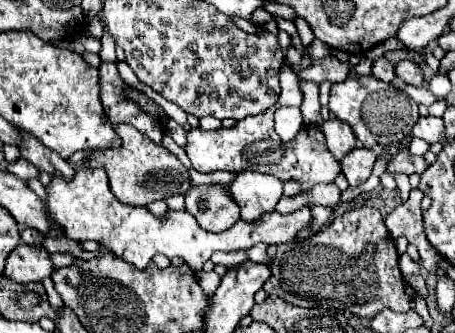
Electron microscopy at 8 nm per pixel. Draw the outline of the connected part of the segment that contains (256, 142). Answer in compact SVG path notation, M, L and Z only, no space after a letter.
M289 64L281 66L279 72L281 80L281 96L275 106L271 106L267 112L239 120L231 128L219 128L213 132L205 132L201 128L193 128L187 134L187 146L185 152L199 172L215 172L215 170L229 170L229 172L261 172L261 174L273 174L279 180L295 178L303 184L303 190L309 190L313 184L329 184L339 174L341 166L333 158L333 154L325 146L325 138L321 128L317 126L303 126L299 134L283 142L279 134L273 128L273 112L281 106L299 106L303 100L303 94L299 90L299 76L293 72Z

